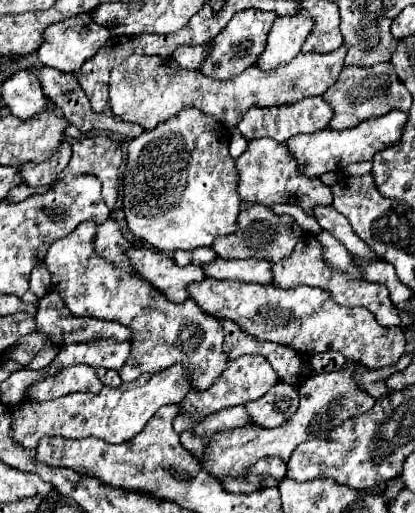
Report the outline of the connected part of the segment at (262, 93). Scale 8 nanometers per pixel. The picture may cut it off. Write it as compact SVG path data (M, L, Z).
M342 44L338 50L318 54L300 52L290 64L264 72L258 66L246 68L242 74L228 80L212 80L196 70L180 68L172 58L162 56L128 56L122 64L112 68L110 74L110 108L116 116L126 122L136 122L142 128L156 128L156 124L176 116L184 108L198 108L208 116L214 116L224 126L234 128L244 112L252 106L276 106L294 104L308 96L324 94L336 80L344 66L348 46Z

